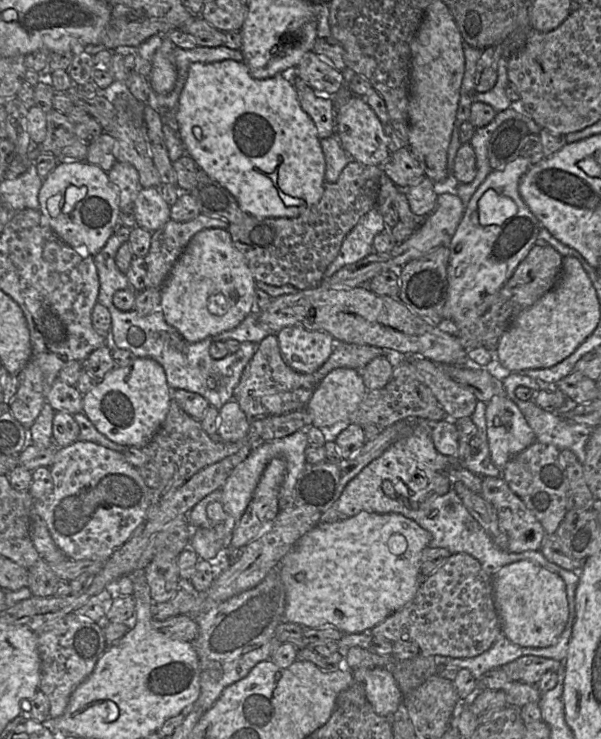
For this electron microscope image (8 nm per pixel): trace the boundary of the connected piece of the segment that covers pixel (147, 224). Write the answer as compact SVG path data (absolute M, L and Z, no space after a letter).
M143 188L133 201L136 226L155 232L170 220L170 207L157 188Z

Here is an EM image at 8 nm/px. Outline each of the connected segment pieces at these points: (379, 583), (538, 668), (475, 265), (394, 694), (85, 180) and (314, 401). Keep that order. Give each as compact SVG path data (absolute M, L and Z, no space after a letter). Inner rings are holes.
M362 511L352 517L331 523L318 523L309 532L304 534L292 547L292 549L280 561L280 576L285 587L284 620L296 623L300 626L325 629L337 628L343 633L370 633L379 623L389 615L404 607L416 595L423 579L420 572L420 560L422 551L428 546L431 533L420 527L415 521L398 513L378 514Z
M523 656L500 667L512 681L537 685L547 672L557 672L563 662L538 656Z
M519 156L502 169L492 170L465 206L462 219L448 245L450 251L447 266L448 289L442 310L443 319L453 321L458 327L471 326L489 309L499 290L538 239L541 224L519 193L520 180L531 166L527 158Z
M387 667L369 669L364 680L366 698L380 716L391 718L403 702L403 693Z
M83 161L58 162L56 167L43 179L42 187L38 194L39 211L54 233L66 244L76 251L89 252L95 256L106 244L115 231L115 225L120 217L118 192L109 178L108 173L99 166ZM70 186L85 186L88 191L86 196L76 203L71 213L65 214L62 208L65 203L65 192ZM54 195L60 195L59 214L54 217L47 208L47 201Z
M336 368L317 385L305 409L312 417L312 426L329 429L337 423L349 422L349 416L357 409L368 391L360 371L351 368Z

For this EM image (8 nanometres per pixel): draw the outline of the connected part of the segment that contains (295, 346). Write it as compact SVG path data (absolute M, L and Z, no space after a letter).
M299 325L284 327L275 335L285 363L304 374L317 371L329 358L336 344L329 333L306 330Z

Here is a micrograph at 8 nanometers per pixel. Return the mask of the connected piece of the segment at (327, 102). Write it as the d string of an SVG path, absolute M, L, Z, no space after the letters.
M292 75L301 108L313 120L320 139L335 135L335 108L332 97L315 92L300 78Z

